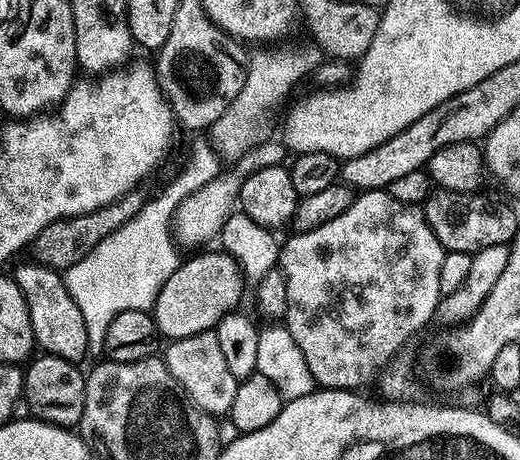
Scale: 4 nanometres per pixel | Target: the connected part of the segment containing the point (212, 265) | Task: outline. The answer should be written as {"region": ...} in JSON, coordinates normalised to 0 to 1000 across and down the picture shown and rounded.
{"region":[[[408,543],[363,554],[369,559],[356,574],[340,572],[333,580],[327,604],[319,604],[319,622],[312,622],[290,672],[302,717],[310,733],[325,741],[365,735],[365,726],[406,722],[431,687],[463,667],[462,650],[469,643],[473,602],[462,572],[429,543],[400,546]]]}

